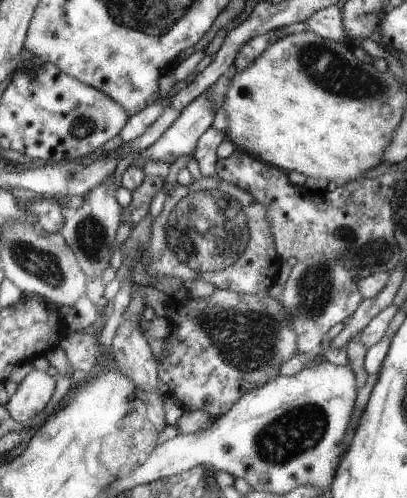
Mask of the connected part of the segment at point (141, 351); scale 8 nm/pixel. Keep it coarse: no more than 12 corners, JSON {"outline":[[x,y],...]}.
{"outline":[[130,298],[110,345],[121,370],[141,386],[148,421],[166,425],[156,360],[137,328],[145,303]]}

